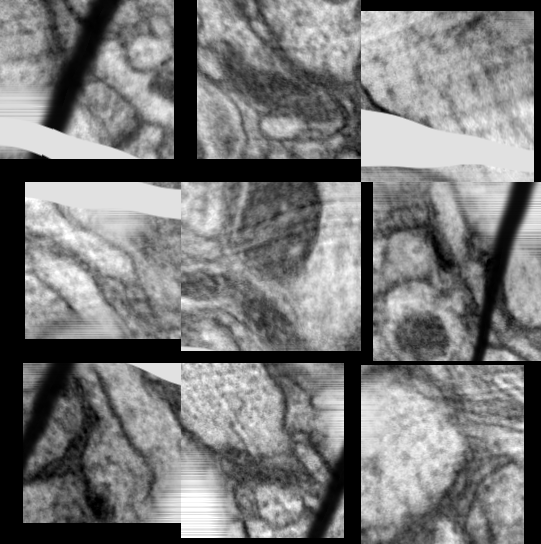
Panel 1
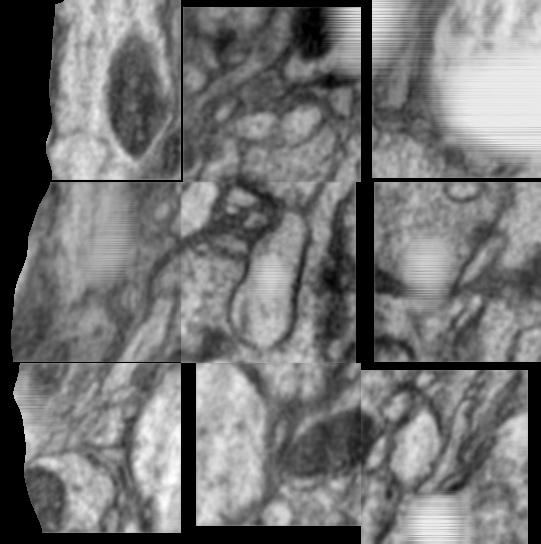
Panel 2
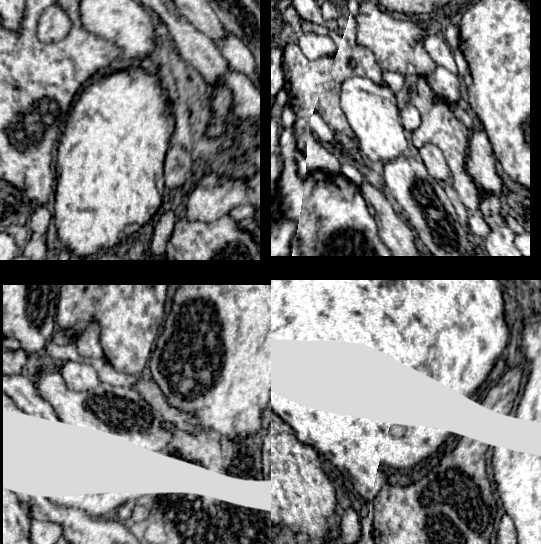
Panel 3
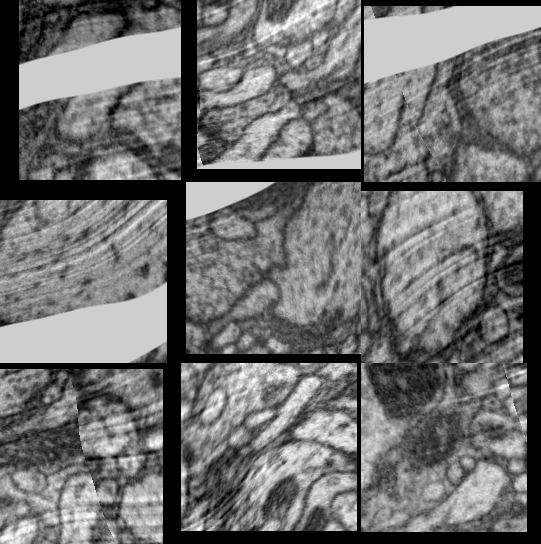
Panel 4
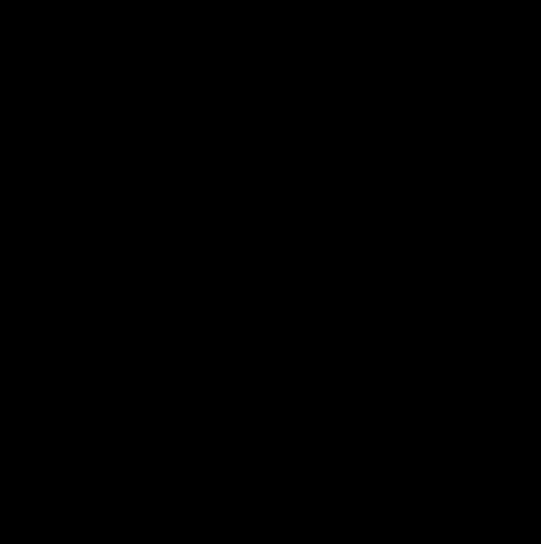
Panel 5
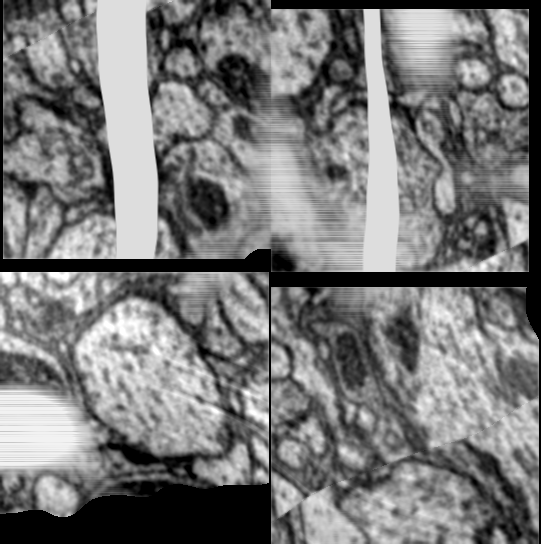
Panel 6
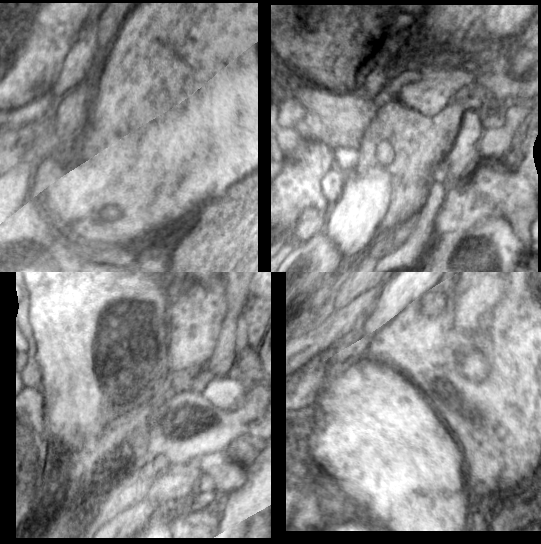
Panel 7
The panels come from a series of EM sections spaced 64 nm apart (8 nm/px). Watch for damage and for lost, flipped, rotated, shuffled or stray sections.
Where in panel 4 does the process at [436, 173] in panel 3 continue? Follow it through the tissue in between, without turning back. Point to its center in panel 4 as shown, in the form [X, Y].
[106, 491]

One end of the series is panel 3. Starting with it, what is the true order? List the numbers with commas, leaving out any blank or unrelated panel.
3, 7, 1, 4, 2, 6

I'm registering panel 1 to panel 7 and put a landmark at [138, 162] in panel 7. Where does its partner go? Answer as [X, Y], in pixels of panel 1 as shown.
[494, 100]

